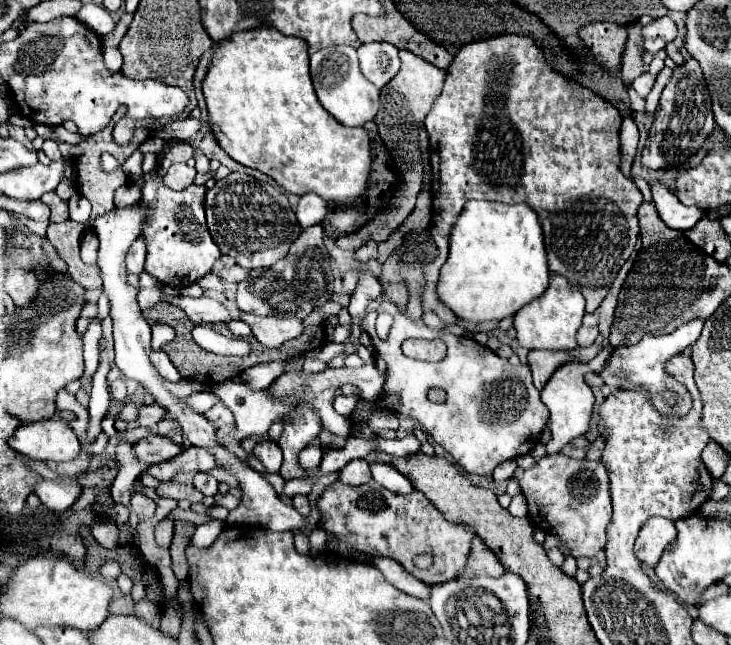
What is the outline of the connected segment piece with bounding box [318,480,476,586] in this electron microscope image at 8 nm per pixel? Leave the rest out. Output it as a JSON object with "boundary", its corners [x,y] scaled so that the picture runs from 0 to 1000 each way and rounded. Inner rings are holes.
{"boundary":[[[512,744],[495,753],[473,753],[468,747],[457,747],[438,769],[435,791],[440,800],[438,816],[443,822],[465,828],[465,834],[482,834],[482,840],[487,840],[487,847],[492,847],[492,853],[506,862],[539,865],[564,893],[588,909],[624,899],[635,887],[637,865],[651,831],[646,816],[613,809],[577,763],[566,760],[564,766],[550,769],[528,760]],[[580,856],[591,859],[594,865],[594,874],[585,884],[575,884],[564,874],[564,865]]]}

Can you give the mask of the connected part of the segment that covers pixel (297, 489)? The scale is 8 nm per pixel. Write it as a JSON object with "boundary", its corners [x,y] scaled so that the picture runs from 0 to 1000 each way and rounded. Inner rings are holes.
{"boundary":[[[421,741],[421,747],[391,747],[386,766],[394,769],[394,772],[399,772],[405,766],[421,766],[424,760],[427,760],[427,744]]]}

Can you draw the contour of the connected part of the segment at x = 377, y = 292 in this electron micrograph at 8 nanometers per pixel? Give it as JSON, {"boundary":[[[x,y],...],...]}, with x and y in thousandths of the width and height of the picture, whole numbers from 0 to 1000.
{"boundary":[[[498,422],[492,428],[492,437],[482,456],[482,465],[476,471],[476,484],[482,493],[495,493],[501,487],[501,478],[509,465],[523,459],[523,443],[517,431],[512,431],[506,422]]]}

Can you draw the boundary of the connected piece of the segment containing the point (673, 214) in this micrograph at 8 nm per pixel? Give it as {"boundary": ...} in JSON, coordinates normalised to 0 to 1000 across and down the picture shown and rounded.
{"boundary":[[[892,282],[889,291],[892,291],[895,319],[897,319],[906,344],[914,353],[938,360],[938,357],[947,357],[947,350],[952,350],[952,344],[963,335],[963,326],[936,319],[908,285]]]}

